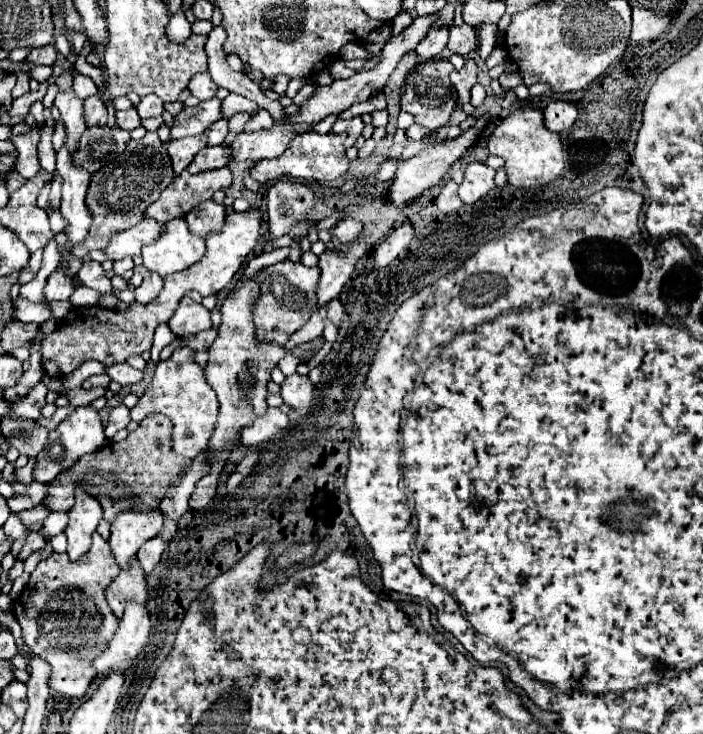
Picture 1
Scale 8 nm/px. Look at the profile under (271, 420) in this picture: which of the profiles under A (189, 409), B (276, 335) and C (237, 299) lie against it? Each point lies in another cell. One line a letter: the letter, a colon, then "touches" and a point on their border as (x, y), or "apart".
A: apart
B: apart
C: touches (250, 424)

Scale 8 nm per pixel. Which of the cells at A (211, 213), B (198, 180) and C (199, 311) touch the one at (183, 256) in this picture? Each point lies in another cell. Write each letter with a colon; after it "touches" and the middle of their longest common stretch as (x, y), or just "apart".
A: touches (191, 231)
B: touches (173, 219)
C: apart

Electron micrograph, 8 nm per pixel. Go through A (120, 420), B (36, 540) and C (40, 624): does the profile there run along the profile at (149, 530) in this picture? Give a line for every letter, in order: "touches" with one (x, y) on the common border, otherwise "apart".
A: apart
B: apart
C: touches (112, 554)

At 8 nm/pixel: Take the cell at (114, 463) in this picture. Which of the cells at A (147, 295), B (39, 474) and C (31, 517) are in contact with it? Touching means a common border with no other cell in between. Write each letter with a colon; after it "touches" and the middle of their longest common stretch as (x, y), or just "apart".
A: apart
B: touches (78, 459)
C: touches (46, 507)

